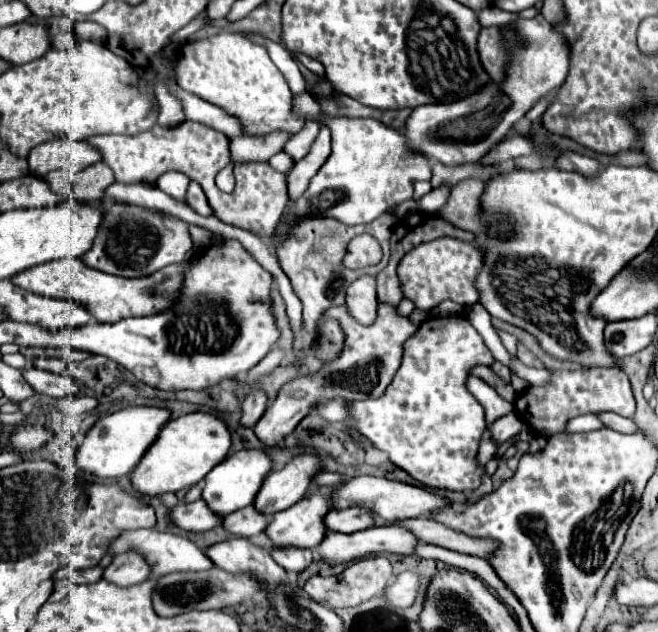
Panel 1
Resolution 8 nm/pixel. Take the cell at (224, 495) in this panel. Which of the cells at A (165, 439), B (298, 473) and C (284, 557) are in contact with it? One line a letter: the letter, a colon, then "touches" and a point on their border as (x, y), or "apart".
A: touches (214, 467)
B: touches (256, 494)
C: apart

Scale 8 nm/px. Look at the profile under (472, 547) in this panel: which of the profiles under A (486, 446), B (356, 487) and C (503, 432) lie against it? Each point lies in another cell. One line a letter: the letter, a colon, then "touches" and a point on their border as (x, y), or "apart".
A: apart
B: touches (411, 517)
C: apart

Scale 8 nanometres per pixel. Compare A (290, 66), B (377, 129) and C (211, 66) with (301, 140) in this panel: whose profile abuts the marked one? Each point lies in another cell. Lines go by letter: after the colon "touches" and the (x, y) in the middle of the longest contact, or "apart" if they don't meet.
A: apart
B: touches (314, 119)
C: touches (301, 127)

